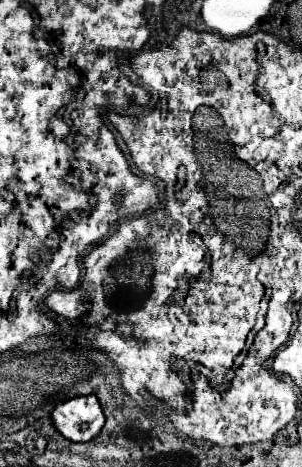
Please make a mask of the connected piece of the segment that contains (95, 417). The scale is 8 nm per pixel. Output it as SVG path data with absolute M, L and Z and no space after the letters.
M95 394L81 396L79 402L63 402L51 416L55 428L71 442L89 442L105 426L105 416Z

